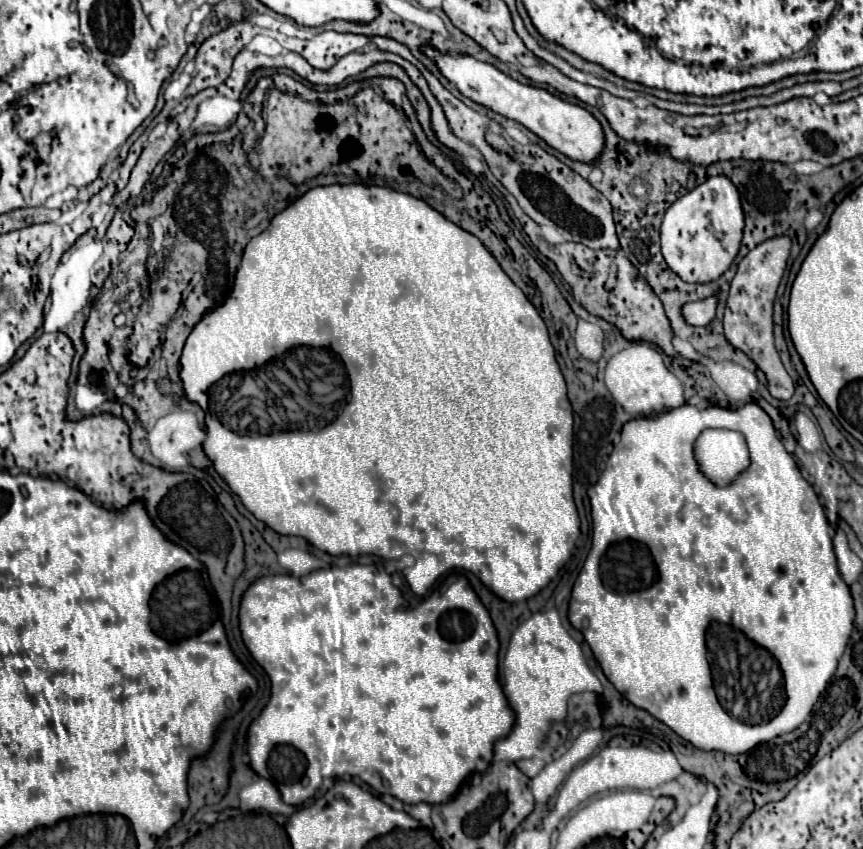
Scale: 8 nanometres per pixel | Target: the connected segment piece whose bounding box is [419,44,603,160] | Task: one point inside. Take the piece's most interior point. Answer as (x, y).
(566, 127)

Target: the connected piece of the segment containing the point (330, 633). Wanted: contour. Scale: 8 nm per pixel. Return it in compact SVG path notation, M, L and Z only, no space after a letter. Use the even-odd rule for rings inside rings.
M353 563L345 567L330 567L327 570L315 570L301 578L287 576L287 574L263 576L263 578L255 580L241 598L239 630L241 630L243 644L251 652L253 660L267 672L267 676L271 680L269 702L265 704L261 714L249 726L249 736L247 736L249 766L261 778L275 782L285 804L291 804L291 806L303 804L305 800L311 799L325 778L335 778L341 774L349 774L349 776L353 774L353 776L361 778L363 782L367 782L371 788L375 788L379 794L391 794L407 804L447 802L457 792L457 788L461 786L461 782L467 776L471 776L475 772L483 772L489 766L491 748L493 748L495 740L507 736L507 732L511 730L511 708L507 708L507 700L503 700L503 690L499 688L499 680L497 680L497 652L499 652L497 632L493 628L489 612L485 610L485 606L481 604L481 600L475 596L473 588L461 574L449 574L431 592L431 596L423 598L423 602L417 602L415 608L403 600L401 592L393 586L391 577L384 570L375 568L374 565ZM295 608L299 608L299 616L291 616L291 612L295 612Z

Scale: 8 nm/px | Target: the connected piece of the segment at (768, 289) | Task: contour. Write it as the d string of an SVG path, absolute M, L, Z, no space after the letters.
M781 236L781 238L765 240L745 256L745 260L737 268L735 278L731 280L731 290L729 290L725 318L723 318L727 342L733 348L745 352L757 364L757 368L767 378L769 394L777 400L789 400L795 390L793 380L783 368L773 344L773 300L787 266L789 250L791 250L791 240L787 236Z

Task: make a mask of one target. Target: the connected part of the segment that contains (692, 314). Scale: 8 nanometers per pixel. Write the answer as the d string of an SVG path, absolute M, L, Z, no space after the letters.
M711 296L707 300L683 304L681 314L683 314L683 320L691 326L707 326L715 318L715 306L717 306L717 298Z

